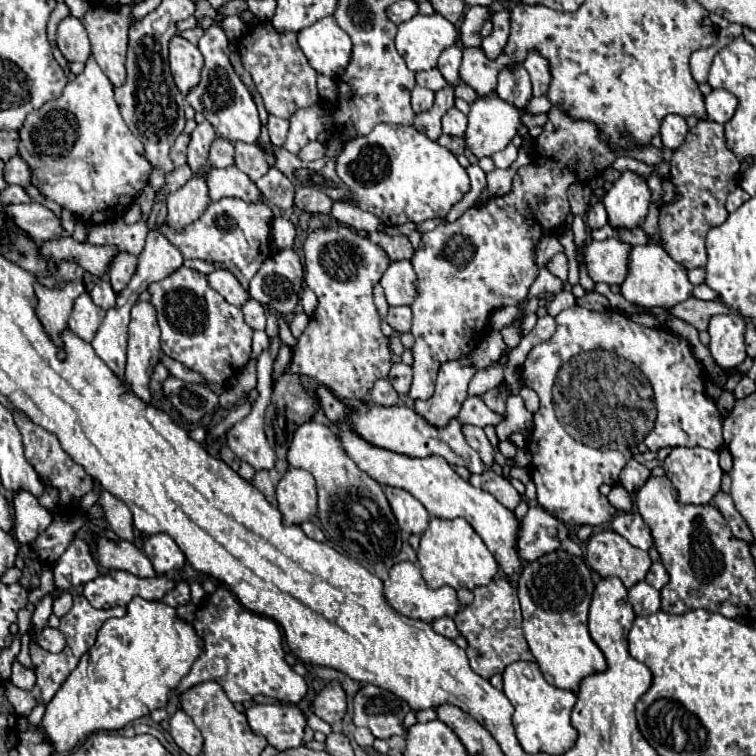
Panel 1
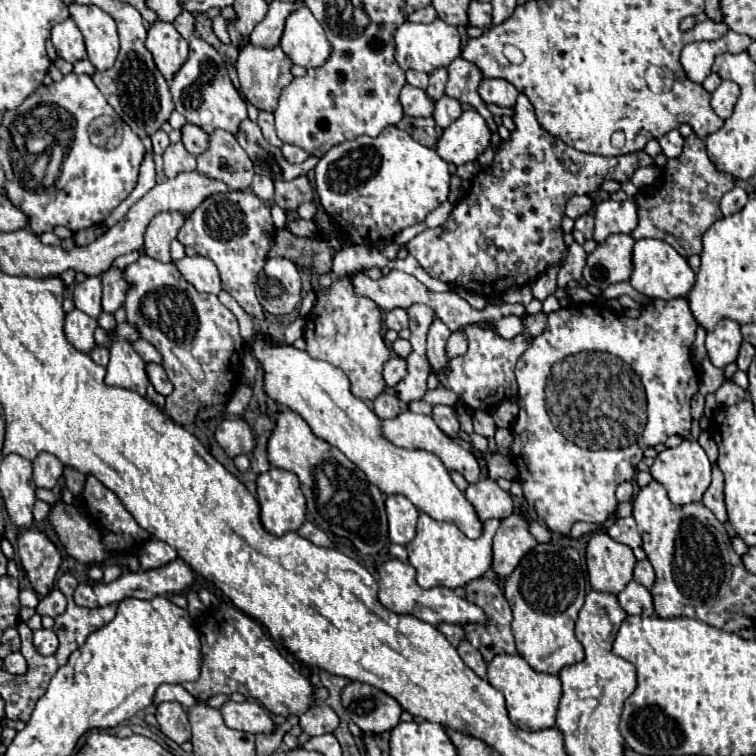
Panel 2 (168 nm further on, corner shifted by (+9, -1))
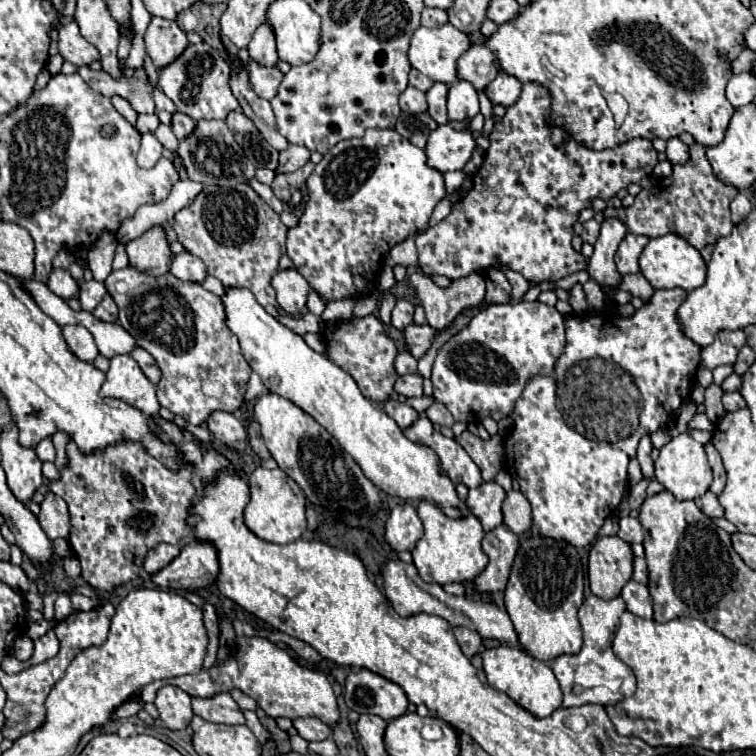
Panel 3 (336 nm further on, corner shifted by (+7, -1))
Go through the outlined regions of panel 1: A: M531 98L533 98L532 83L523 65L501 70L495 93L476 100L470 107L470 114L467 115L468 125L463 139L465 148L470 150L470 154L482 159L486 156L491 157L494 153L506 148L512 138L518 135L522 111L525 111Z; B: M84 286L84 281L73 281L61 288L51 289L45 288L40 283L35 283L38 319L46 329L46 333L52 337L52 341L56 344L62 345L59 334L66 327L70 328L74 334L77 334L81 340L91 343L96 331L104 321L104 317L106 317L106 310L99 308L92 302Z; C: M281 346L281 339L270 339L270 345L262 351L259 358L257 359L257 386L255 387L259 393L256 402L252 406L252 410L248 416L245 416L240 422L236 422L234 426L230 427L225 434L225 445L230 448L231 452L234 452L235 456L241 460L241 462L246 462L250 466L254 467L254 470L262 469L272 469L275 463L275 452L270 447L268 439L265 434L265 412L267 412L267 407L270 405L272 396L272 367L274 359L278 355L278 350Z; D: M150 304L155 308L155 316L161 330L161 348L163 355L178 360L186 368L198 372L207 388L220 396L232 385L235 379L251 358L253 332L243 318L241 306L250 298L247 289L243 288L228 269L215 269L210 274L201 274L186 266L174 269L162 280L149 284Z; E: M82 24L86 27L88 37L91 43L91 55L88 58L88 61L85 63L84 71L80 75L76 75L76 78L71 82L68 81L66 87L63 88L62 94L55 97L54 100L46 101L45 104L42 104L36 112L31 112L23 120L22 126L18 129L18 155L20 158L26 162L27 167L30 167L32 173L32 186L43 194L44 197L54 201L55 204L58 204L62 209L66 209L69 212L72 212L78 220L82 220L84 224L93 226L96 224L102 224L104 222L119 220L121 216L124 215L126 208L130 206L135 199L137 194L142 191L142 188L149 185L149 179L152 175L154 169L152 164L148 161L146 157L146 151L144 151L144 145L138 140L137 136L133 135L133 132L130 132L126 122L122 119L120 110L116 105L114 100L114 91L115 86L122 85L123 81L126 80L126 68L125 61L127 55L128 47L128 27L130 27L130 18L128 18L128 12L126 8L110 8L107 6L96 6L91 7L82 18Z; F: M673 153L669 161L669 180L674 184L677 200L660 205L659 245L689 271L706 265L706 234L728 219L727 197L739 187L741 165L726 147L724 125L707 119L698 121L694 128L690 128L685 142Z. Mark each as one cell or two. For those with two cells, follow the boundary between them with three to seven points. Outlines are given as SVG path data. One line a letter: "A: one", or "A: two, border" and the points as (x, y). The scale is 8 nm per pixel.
A: two, border (494, 93), (508, 103), (522, 110)
B: two, border (84, 290), (73, 303), (69, 318), (66, 321), (67, 326)
C: one
D: two, border (206, 276), (207, 283), (214, 290), (228, 302), (240, 308)
E: two, border (90, 55), (95, 59), (97, 65), (114, 87)
F: one

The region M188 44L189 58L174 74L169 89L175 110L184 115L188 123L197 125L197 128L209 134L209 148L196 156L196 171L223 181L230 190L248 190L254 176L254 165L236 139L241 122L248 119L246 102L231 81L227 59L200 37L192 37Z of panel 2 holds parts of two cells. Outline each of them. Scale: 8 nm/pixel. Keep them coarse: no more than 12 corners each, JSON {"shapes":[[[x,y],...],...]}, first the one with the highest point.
{"shapes":[[[200,37],[169,83],[175,110],[236,135],[247,107]],[[209,134],[197,172],[250,188],[254,165],[236,135]]]}

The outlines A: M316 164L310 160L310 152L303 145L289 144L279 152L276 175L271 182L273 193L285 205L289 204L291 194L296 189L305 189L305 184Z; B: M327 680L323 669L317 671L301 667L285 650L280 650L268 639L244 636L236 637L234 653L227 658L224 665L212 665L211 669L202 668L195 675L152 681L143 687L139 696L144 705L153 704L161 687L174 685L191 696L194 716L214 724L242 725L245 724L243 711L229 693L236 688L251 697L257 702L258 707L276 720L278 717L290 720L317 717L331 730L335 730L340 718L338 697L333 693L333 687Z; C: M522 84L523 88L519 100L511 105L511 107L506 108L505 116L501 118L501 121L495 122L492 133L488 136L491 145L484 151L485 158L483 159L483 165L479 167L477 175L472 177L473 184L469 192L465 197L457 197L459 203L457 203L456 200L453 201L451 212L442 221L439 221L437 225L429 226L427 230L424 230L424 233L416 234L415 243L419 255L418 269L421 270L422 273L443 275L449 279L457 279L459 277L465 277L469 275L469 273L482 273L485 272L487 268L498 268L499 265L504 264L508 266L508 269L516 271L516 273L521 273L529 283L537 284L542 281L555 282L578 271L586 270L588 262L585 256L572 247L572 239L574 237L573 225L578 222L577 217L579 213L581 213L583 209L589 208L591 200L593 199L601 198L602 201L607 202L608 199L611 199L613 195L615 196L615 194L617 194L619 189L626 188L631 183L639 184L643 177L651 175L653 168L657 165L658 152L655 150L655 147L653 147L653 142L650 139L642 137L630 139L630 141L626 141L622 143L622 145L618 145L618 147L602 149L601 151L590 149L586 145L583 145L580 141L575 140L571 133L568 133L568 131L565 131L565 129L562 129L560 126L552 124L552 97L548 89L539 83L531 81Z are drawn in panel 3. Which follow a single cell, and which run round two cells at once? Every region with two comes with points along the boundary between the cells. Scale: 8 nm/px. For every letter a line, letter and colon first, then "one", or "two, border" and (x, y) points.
A: two, border (310, 160), (293, 172), (276, 174)
B: two, border (228, 692), (219, 691), (210, 696), (191, 697)
C: one

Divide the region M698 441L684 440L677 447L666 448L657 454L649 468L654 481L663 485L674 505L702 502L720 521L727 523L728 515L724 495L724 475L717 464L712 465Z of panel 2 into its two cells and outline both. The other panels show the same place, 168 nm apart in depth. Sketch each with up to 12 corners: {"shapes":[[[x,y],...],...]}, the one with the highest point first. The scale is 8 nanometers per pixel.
{"shapes":[[[698,441],[657,454],[649,468],[674,505],[702,502],[712,464]],[[712,465],[712,480],[702,503],[727,523],[724,475]]]}

